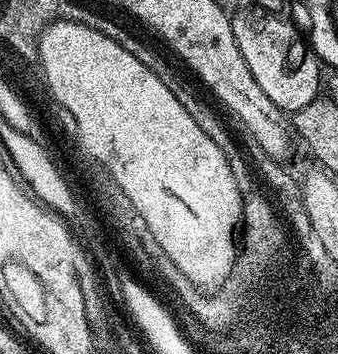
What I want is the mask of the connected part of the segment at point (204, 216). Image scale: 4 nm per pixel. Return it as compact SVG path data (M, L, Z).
M64 21L63 24L58 24L58 28L48 30L46 44L42 44L42 56L46 56L48 83L54 84L56 98L62 99L64 106L70 107L71 114L78 116L78 125L82 131L82 140L86 140L86 148L90 148L90 152L94 152L102 157L106 164L110 164L111 170L118 175L120 186L126 188L126 193L134 199L134 204L138 210L142 211L143 217L150 220L152 234L158 236L164 254L176 264L180 273L196 285L205 286L205 284L222 284L224 282L226 284L231 279L234 261L239 257L230 248L230 243L239 235L239 225L243 223L244 193L239 188L236 178L232 174L232 166L228 166L228 158L224 158L220 146L216 146L216 142L212 142L212 138L208 138L208 134L204 134L204 130L200 130L200 126L196 126L192 114L188 114L188 110L184 110L184 106L180 106L180 98L176 98L176 94L172 94L172 90L168 90L168 86L164 86L164 82L155 72L148 70L148 66L144 66L144 62L140 62L140 58L136 58L131 52L124 50L124 46L120 46L120 42L116 42L96 30L86 32L86 28L74 28L74 24Z

